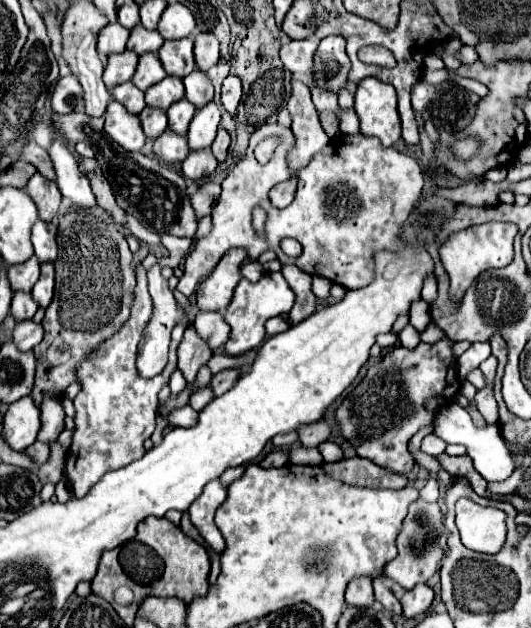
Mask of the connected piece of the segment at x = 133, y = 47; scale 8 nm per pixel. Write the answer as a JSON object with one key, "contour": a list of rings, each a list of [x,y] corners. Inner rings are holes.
{"contour":[[[137,25],[131,31],[131,37],[127,41],[127,49],[129,51],[135,51],[137,55],[157,53],[161,49],[161,43],[163,43],[163,37],[157,31],[147,31],[141,25]]]}

